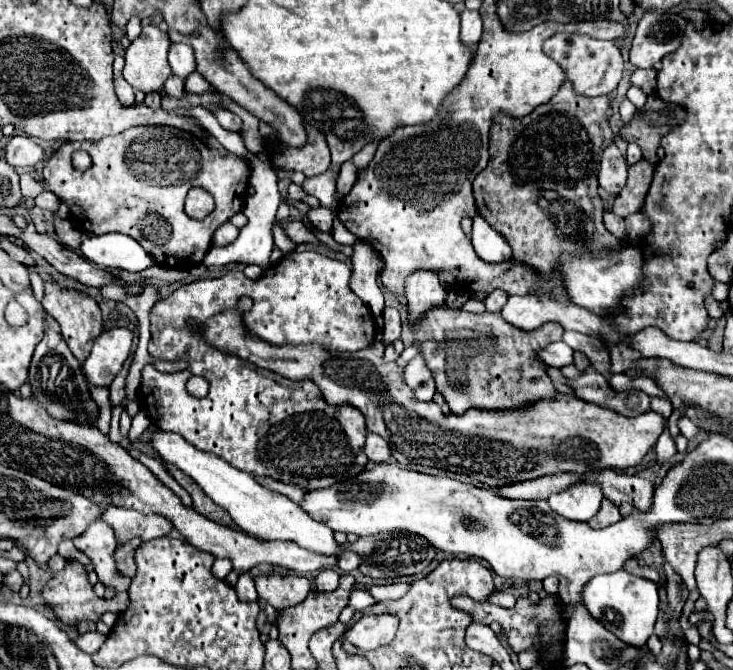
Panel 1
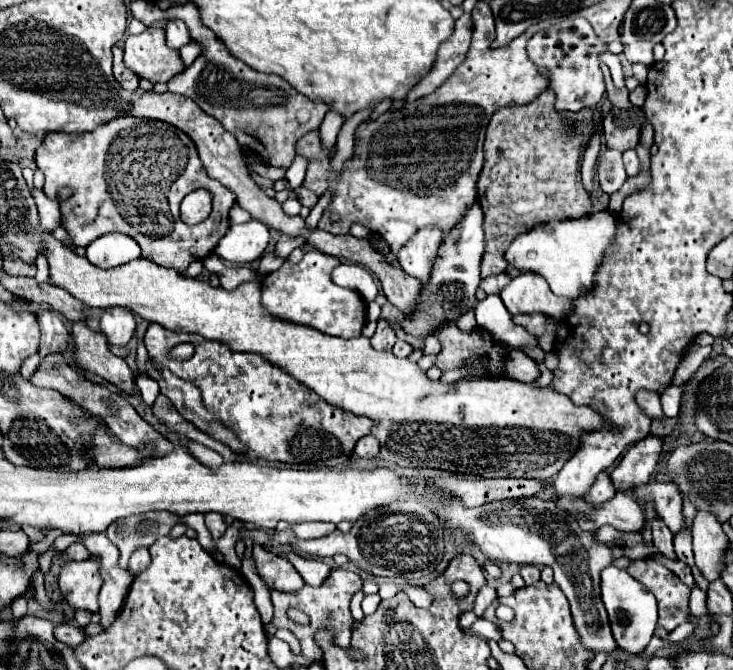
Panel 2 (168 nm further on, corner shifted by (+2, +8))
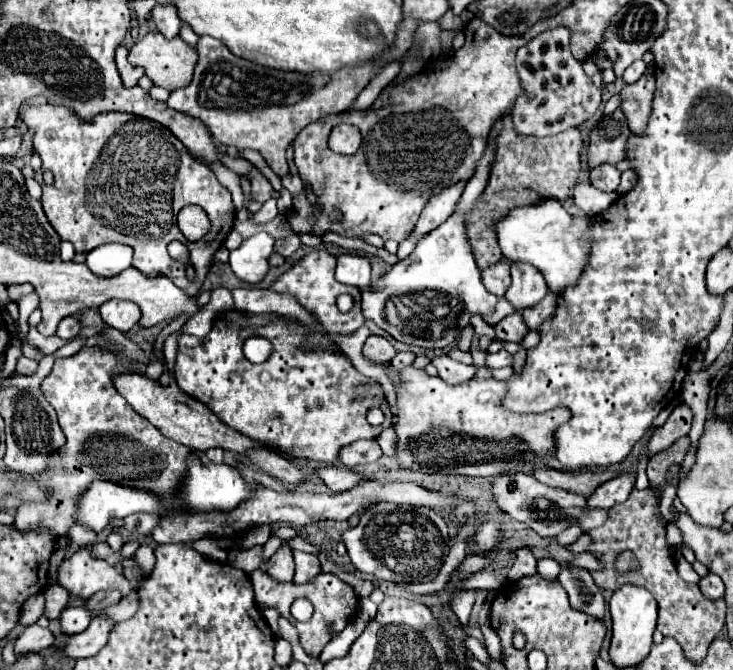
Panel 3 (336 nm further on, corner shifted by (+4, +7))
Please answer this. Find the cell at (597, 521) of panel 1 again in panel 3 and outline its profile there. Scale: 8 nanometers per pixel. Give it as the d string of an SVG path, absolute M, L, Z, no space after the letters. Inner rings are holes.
M541 466L541 470L533 470L533 476L539 482L543 482L543 484L547 484L551 488L563 488L567 492L581 494L585 498L589 498L597 490L597 486L601 486L605 480L610 480L617 474L607 470L603 472L585 470L585 472L569 474L569 472L557 472L557 470L547 468L547 466Z

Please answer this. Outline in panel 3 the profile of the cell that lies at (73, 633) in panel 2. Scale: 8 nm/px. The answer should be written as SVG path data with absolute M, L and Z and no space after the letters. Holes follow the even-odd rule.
M31 624L25 628L25 632L15 642L15 654L25 652L41 652L49 648L55 642L55 636L49 628L41 628L37 624Z

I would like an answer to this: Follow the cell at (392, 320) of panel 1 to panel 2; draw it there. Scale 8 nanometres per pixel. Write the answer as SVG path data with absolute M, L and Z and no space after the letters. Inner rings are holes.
M379 321L377 331L371 337L371 347L375 347L377 351L391 351L393 345L395 345L395 339L397 337L395 337L393 329L389 327L389 323L387 321Z

